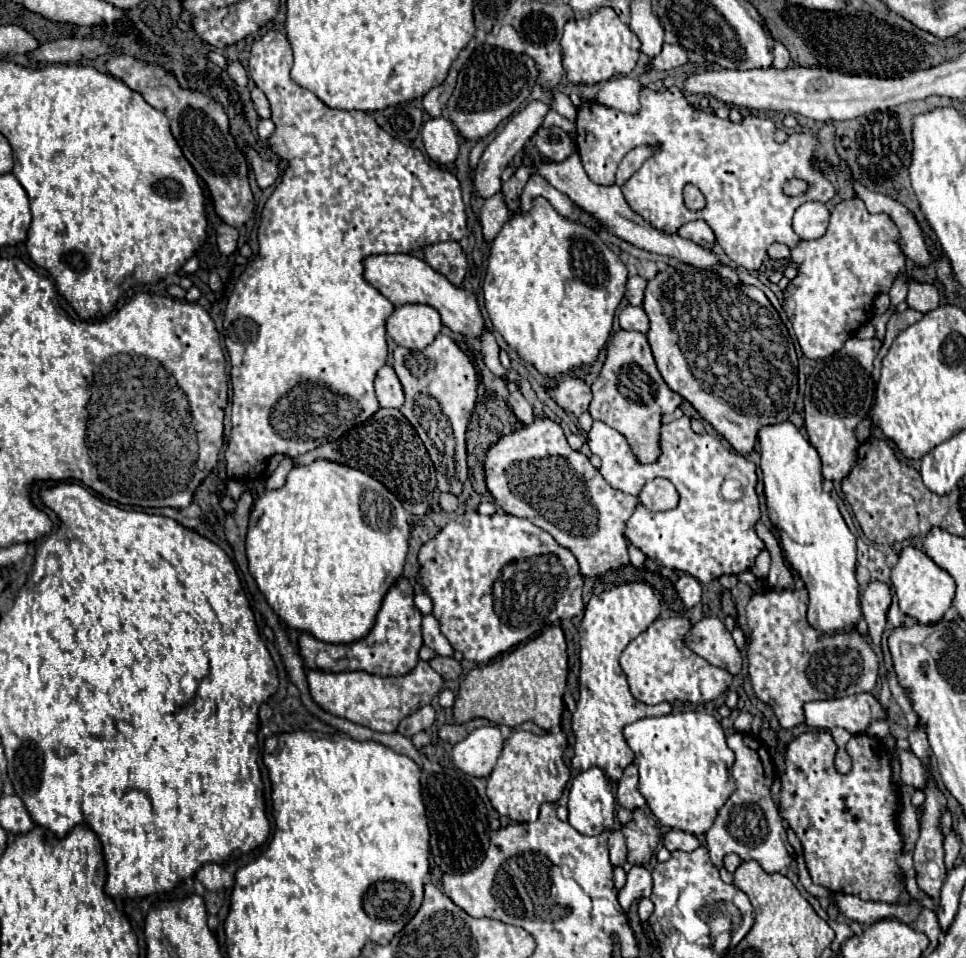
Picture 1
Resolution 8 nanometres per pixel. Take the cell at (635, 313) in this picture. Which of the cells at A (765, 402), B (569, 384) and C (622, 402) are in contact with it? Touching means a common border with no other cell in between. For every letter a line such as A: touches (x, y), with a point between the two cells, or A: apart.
A: touches (648, 318)
B: apart
C: touches (633, 330)

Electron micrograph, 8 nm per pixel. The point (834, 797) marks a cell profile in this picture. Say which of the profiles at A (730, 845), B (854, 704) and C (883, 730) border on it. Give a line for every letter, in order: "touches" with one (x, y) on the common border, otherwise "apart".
A: touches (778, 811)
B: touches (822, 729)
C: touches (872, 737)

